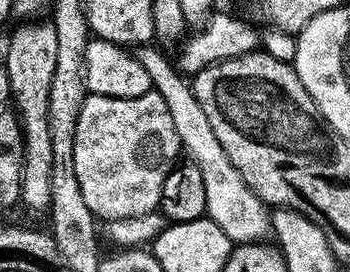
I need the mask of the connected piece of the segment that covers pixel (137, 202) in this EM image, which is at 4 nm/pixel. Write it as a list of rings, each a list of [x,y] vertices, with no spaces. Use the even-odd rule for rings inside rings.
[[[150,89],[150,91],[143,93],[139,97],[127,97],[126,99],[116,99],[115,97],[95,95],[92,93],[86,94],[85,100],[81,105],[81,109],[77,113],[73,153],[75,155],[75,177],[78,178],[79,193],[83,193],[83,201],[87,201],[87,209],[91,209],[94,216],[101,218],[102,215],[102,220],[108,221],[110,219],[139,217],[140,215],[146,215],[151,211],[157,211],[161,206],[161,190],[163,189],[163,181],[167,177],[167,173],[170,169],[175,166],[175,160],[178,158],[176,155],[179,155],[180,151],[181,142],[175,133],[175,124],[171,121],[171,113],[167,113],[167,101],[163,101],[163,97],[159,92]]]

